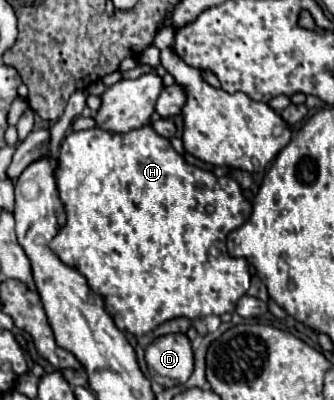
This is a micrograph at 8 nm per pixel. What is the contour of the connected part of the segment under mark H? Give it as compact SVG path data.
M151 125L133 129L129 133L111 133L111 131L101 129L101 127L67 133L63 143L61 143L61 149L59 149L55 181L57 181L59 199L65 205L67 223L55 235L55 239L51 241L49 247L55 251L55 255L65 265L75 267L79 273L83 273L89 287L95 293L99 293L103 299L107 299L105 309L115 319L115 325L121 331L127 331L133 335L145 335L145 333L153 331L157 325L161 325L169 319L177 319L177 317L187 317L187 319L199 319L199 317L207 317L207 315L221 317L223 313L233 313L237 307L237 301L247 293L247 289L249 289L249 265L241 265L241 261L229 257L227 247L225 247L225 239L233 229L239 229L249 219L251 205L243 199L239 185L231 177L215 177L209 171L203 171L203 169L197 169L197 167L185 163L185 159L173 149L171 141L161 137Z

